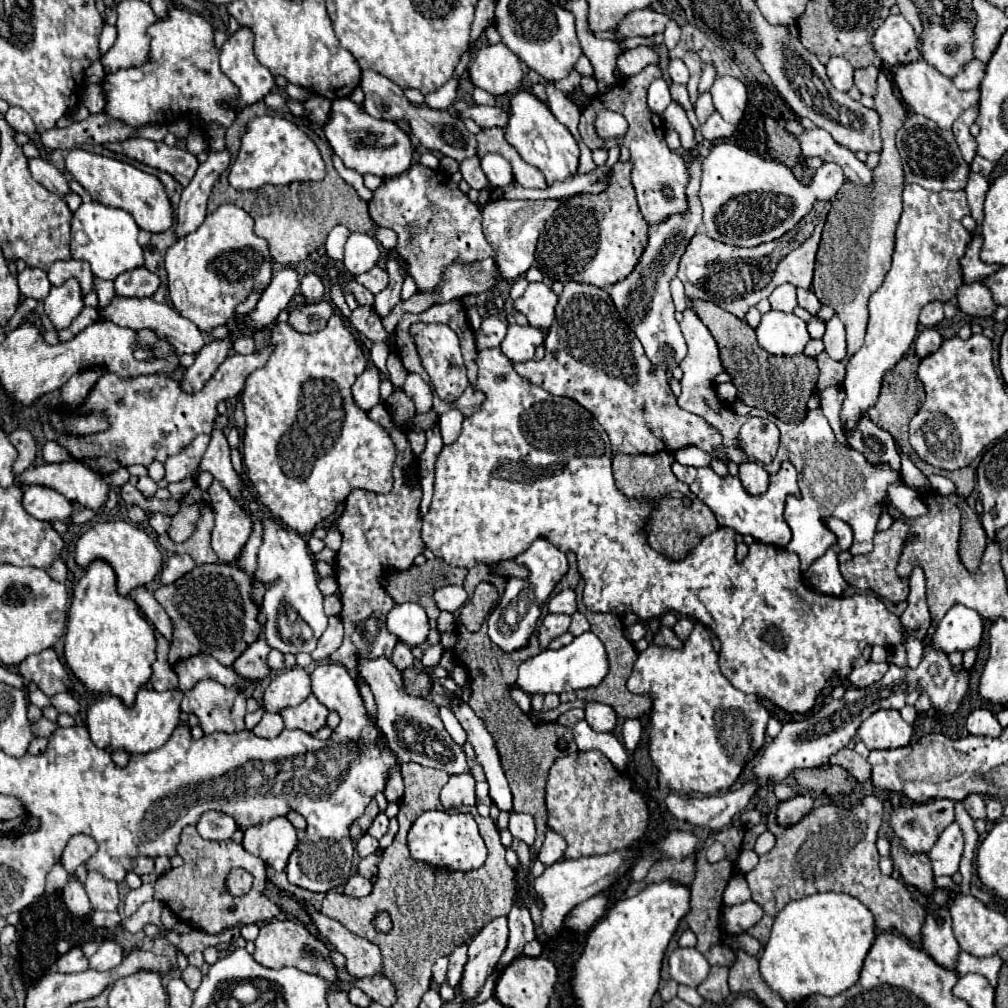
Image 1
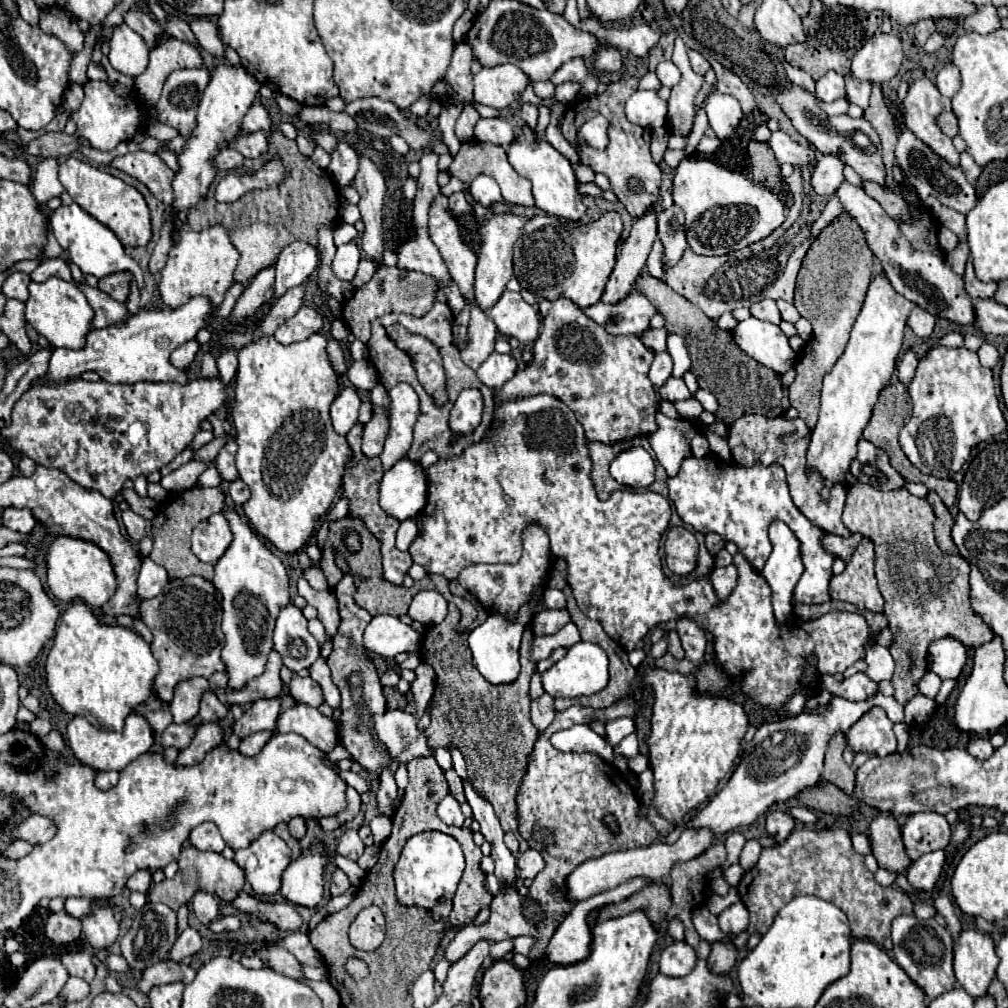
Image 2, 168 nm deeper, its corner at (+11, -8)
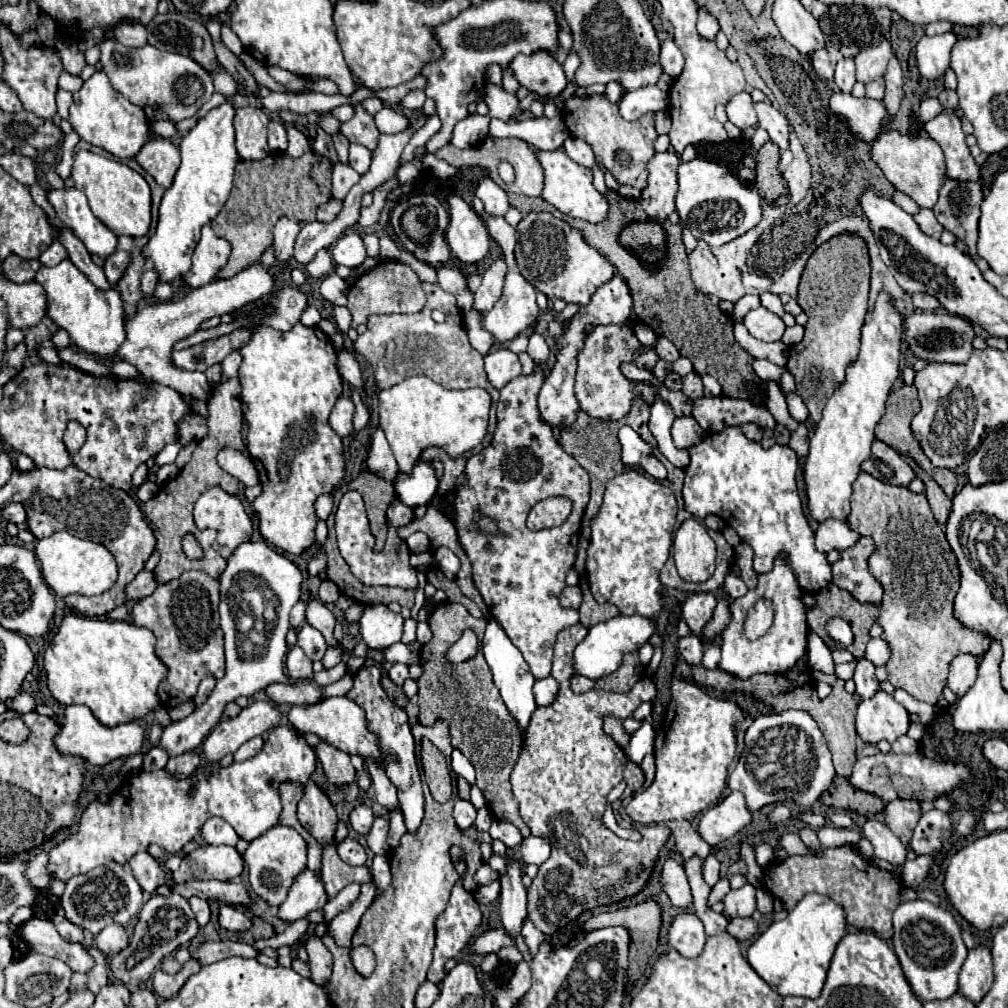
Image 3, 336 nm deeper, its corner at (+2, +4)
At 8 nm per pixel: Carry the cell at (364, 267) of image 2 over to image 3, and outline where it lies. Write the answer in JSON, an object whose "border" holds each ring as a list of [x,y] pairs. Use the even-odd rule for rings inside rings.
{"border":[[[365,234],[363,242],[365,242],[365,248],[367,248],[367,256],[379,258],[379,238],[375,234]]]}

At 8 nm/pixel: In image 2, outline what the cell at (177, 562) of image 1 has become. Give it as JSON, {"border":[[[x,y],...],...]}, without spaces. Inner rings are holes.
{"border":[[[144,558],[142,570],[138,574],[136,596],[140,600],[154,598],[154,596],[158,596],[162,592],[162,588],[166,586],[166,582],[168,582],[168,572],[162,566],[156,566],[150,558]]]}

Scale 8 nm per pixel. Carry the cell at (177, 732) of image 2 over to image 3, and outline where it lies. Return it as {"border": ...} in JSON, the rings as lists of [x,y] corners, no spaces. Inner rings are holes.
{"border":[[[265,540],[243,542],[235,548],[227,560],[227,568],[219,578],[221,582],[221,628],[225,634],[225,658],[227,672],[217,680],[211,696],[197,706],[187,718],[171,722],[159,746],[165,748],[171,756],[183,754],[187,750],[197,750],[209,732],[219,724],[221,714],[227,702],[233,702],[239,696],[253,696],[257,690],[263,690],[271,682],[291,684],[283,674],[287,644],[285,634],[289,630],[289,612],[293,604],[301,598],[303,576],[301,570]],[[237,576],[255,576],[255,578],[237,578]],[[261,598],[261,600],[259,600]]]}

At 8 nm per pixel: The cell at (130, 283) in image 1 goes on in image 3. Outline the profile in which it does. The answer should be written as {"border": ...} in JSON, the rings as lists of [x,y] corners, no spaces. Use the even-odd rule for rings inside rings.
{"border":[[[115,250],[115,252],[105,260],[103,270],[105,270],[107,280],[109,280],[113,286],[121,280],[121,276],[125,274],[129,262],[131,262],[131,256],[129,256],[129,252],[125,252],[125,250]]]}

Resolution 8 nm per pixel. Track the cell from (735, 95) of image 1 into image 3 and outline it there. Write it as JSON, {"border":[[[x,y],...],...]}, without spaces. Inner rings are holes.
{"border":[[[739,92],[739,94],[731,96],[729,102],[725,104],[725,110],[727,110],[729,120],[741,130],[757,124],[757,114],[755,114],[753,100],[751,100],[749,92]]]}

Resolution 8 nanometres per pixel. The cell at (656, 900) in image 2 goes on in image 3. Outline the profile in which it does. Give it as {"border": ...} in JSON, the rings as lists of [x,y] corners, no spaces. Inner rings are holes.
{"border":[[[653,898],[643,900],[641,904],[633,906],[633,908],[621,908],[621,910],[601,910],[601,912],[593,912],[593,916],[581,926],[581,932],[587,934],[595,928],[605,928],[605,926],[615,926],[615,924],[623,924],[627,928],[631,928],[631,948],[629,948],[629,990],[633,988],[633,984],[637,982],[639,976],[643,976],[645,966],[651,958],[651,954],[657,948],[657,936],[659,936],[659,928],[661,928],[661,906],[659,902],[655,902]]]}

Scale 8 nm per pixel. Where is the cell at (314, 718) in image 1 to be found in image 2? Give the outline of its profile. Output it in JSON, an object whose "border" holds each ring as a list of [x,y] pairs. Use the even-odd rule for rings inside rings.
{"border":[[[296,704],[288,708],[276,724],[278,732],[294,732],[304,736],[310,744],[320,748],[322,752],[330,752],[340,740],[334,718],[320,714],[314,706]]]}

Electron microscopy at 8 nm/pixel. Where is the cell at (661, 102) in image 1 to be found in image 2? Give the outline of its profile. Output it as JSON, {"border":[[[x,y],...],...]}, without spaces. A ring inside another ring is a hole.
{"border":[[[636,90],[626,102],[626,118],[642,128],[658,130],[666,126],[666,102],[656,92]]]}

